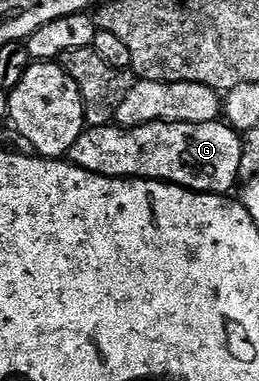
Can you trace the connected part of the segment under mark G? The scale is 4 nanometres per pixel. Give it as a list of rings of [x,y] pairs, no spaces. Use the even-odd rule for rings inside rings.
[[[225,120],[208,123],[146,123],[140,127],[123,129],[117,123],[109,125],[91,125],[82,130],[80,139],[72,143],[68,154],[70,164],[101,177],[125,177],[143,181],[165,181],[167,185],[179,185],[193,193],[231,192],[234,184],[239,184],[240,155],[242,138],[239,130],[233,129]]]

